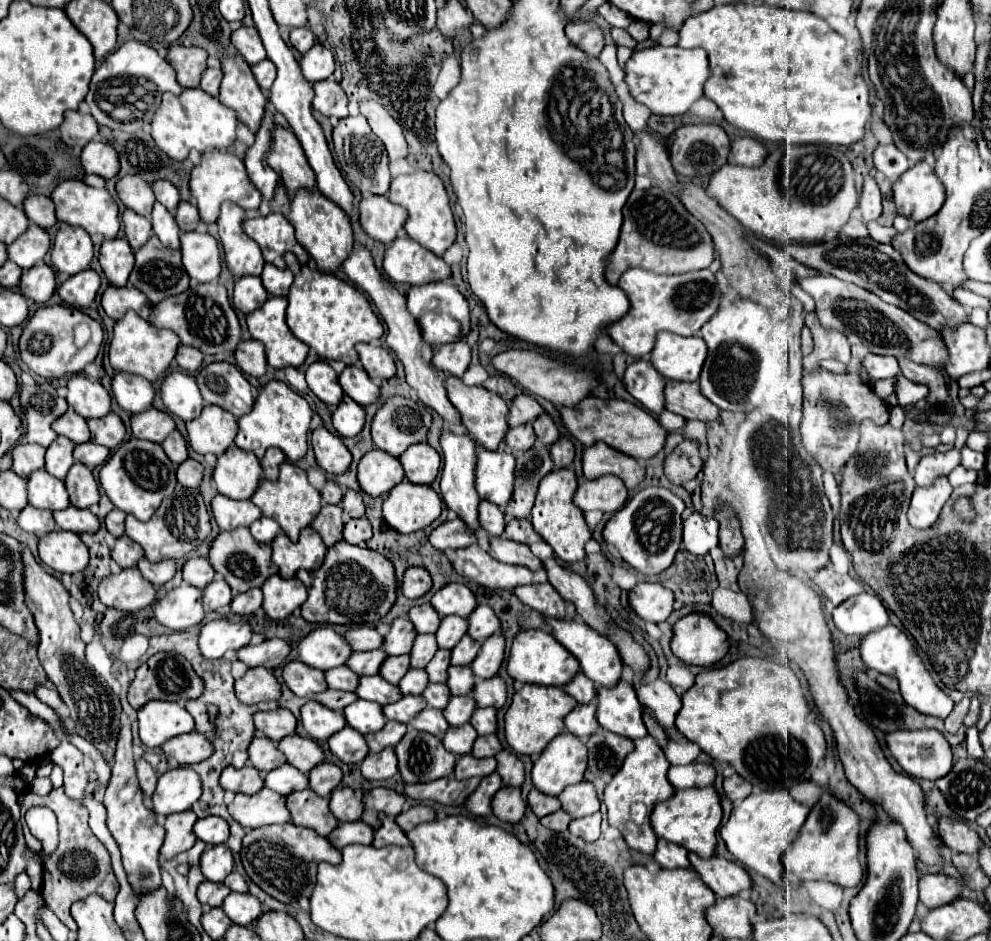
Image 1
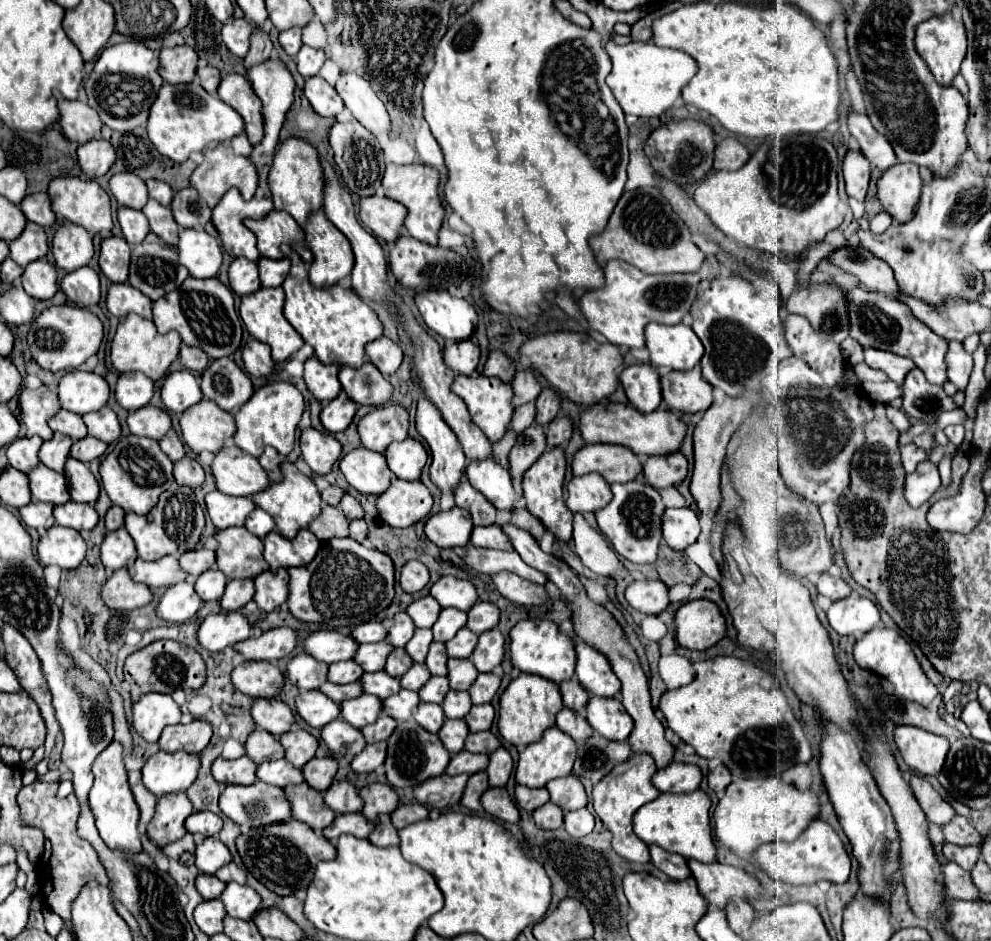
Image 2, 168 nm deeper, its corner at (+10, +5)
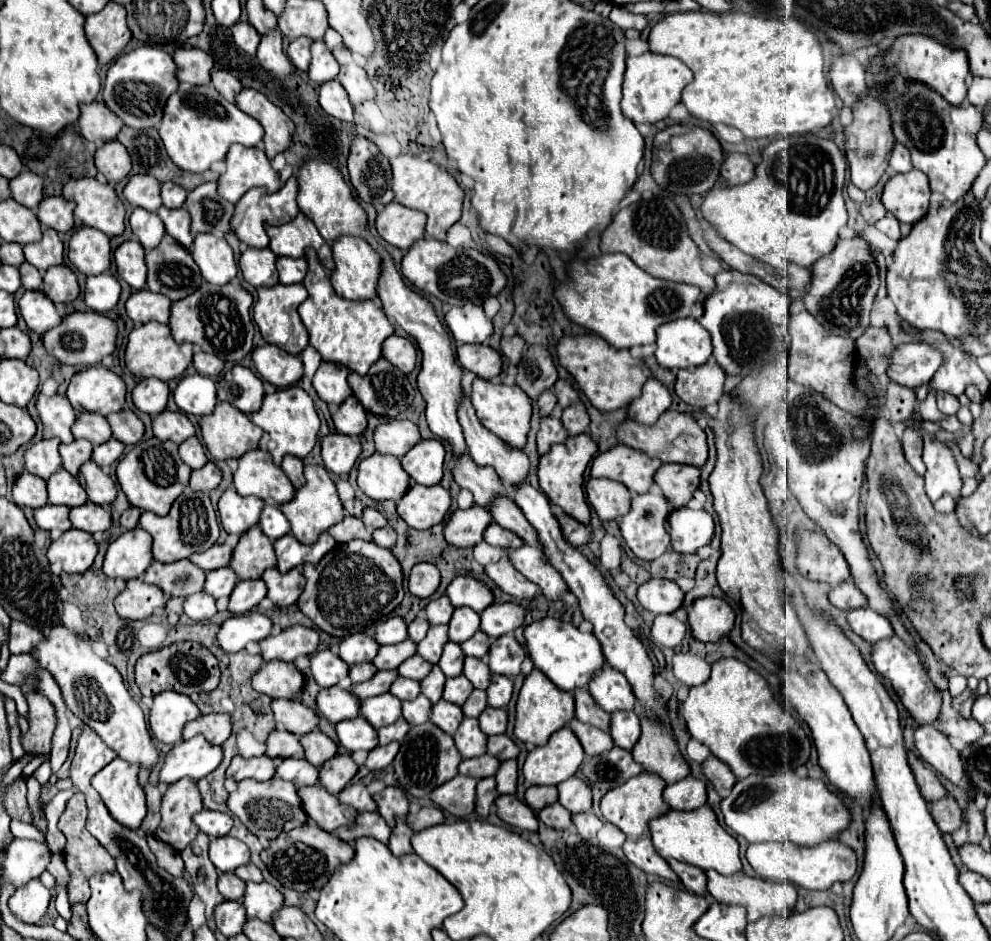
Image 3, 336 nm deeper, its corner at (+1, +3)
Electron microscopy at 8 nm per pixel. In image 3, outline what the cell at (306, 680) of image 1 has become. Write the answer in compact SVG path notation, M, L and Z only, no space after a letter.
M325 649L311 657L311 671L321 687L333 687L347 679L349 665L339 655L333 655L333 651Z

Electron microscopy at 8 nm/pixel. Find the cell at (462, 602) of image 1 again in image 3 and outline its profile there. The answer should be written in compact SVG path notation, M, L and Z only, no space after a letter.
M455 577L447 587L447 597L453 607L471 607L477 613L493 603L493 593L489 587L473 577Z

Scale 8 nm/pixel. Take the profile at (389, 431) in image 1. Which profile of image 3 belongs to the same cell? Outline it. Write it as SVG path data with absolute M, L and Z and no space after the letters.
M391 419L375 429L375 447L379 453L403 457L419 441L421 435L417 425L407 419Z

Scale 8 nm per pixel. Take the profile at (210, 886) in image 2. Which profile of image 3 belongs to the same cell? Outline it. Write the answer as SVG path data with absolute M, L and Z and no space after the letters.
M221 873L219 875L219 893L225 899L243 899L245 895L245 881L241 881L235 873Z

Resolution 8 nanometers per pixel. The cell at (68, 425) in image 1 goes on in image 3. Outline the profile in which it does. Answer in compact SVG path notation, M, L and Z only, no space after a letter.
M77 413L77 421L71 431L75 439L87 439L93 445L101 445L111 439L111 427L107 419L97 413Z

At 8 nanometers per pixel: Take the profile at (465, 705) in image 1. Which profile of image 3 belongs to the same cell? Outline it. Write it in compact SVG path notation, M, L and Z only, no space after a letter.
M475 689L469 695L469 699L463 703L463 713L465 717L479 717L485 707L487 707L487 693L481 689Z

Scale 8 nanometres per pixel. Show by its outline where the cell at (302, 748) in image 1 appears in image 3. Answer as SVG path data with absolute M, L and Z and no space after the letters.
M313 729L311 733L303 735L301 745L305 749L305 759L315 767L321 767L325 761L337 755L337 743L319 729Z

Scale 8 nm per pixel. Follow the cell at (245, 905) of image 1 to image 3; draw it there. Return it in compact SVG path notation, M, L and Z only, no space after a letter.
M247 883L243 905L247 909L249 919L271 921L273 913L283 907L283 895L271 883Z

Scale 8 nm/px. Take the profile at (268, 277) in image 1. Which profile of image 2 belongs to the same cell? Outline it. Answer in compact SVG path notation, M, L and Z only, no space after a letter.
M258 259L258 271L260 271L260 281L264 287L280 287L284 277L290 271L290 261L288 259Z

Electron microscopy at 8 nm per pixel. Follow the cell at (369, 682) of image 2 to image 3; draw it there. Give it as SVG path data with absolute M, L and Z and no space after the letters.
M399 677L399 679L391 685L389 691L391 691L395 697L399 697L401 701L407 701L407 699L415 699L415 697L421 693L421 687L419 687L419 681Z

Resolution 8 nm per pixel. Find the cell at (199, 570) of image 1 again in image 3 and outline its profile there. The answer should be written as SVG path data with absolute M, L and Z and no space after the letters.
M213 545L211 549L207 549L203 553L195 553L189 559L197 567L201 567L203 571L213 571L213 569L219 569L219 567L229 565L231 553L233 553L233 549L229 545Z

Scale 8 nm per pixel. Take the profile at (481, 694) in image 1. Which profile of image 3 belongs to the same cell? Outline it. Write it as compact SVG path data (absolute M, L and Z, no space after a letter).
M493 675L491 685L487 687L487 703L491 707L505 707L513 695L513 681L509 677Z

